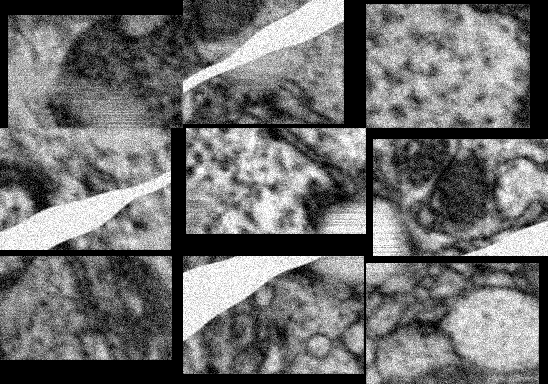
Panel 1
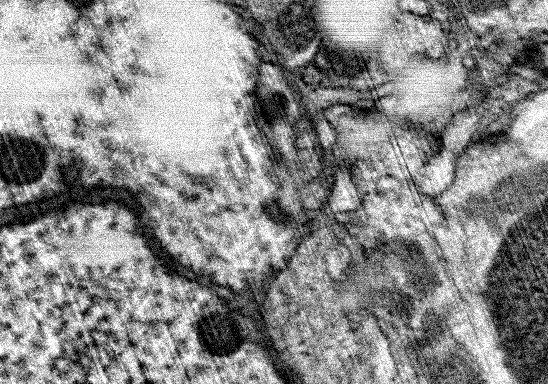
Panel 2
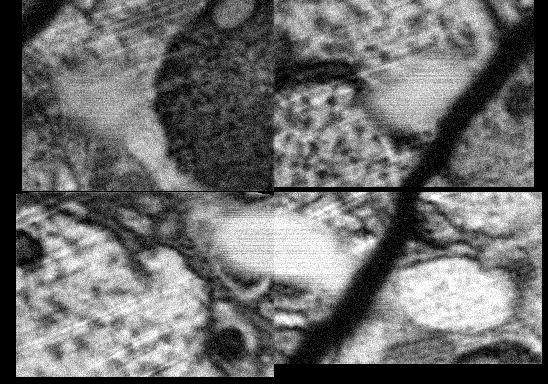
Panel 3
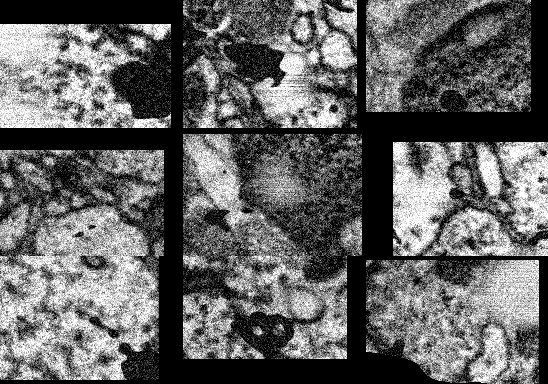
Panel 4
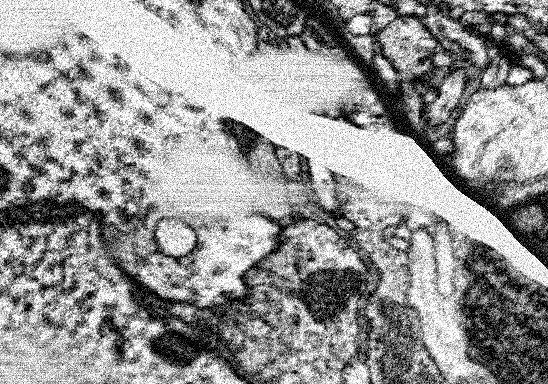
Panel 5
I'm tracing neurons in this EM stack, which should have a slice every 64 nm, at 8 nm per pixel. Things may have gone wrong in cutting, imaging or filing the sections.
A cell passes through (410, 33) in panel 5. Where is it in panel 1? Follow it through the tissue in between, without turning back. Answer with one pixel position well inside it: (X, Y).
(519, 182)

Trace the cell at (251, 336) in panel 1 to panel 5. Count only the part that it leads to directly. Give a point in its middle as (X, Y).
(290, 157)

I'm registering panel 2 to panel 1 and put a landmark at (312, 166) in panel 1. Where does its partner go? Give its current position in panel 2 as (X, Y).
(202, 289)

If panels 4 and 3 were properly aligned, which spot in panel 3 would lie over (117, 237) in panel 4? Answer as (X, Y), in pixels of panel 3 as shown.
(472, 288)

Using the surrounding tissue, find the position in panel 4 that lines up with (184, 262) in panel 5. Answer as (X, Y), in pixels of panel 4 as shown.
(316, 330)

